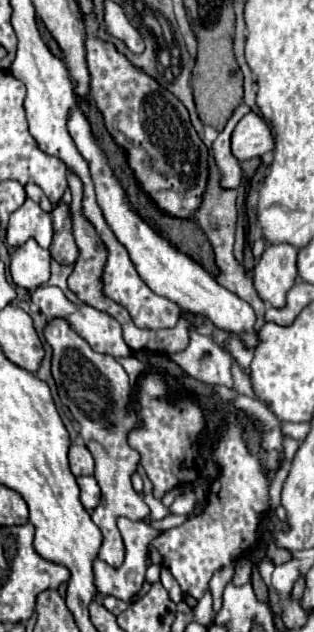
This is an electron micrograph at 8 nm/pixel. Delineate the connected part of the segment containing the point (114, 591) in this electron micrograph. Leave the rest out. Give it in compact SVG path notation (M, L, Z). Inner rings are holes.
M121 519L119 521L123 539L125 539L125 563L119 569L113 569L111 565L96 558L93 562L93 575L95 575L95 587L99 593L103 595L113 595L119 597L123 601L129 601L143 585L145 581L145 571L147 571L147 557L149 557L149 543L161 533L159 529L151 527L147 521L129 521L129 519Z

